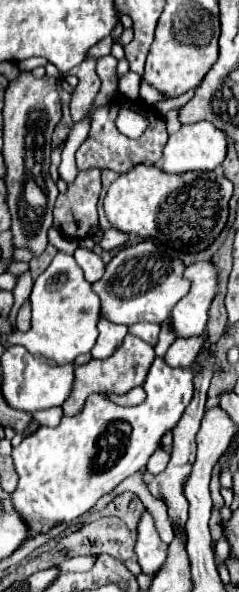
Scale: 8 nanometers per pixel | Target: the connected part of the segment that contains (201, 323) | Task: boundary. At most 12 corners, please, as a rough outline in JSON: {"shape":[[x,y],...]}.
{"shape":[[213,263],[185,269],[191,289],[173,307],[177,337],[203,335],[217,293]]}

